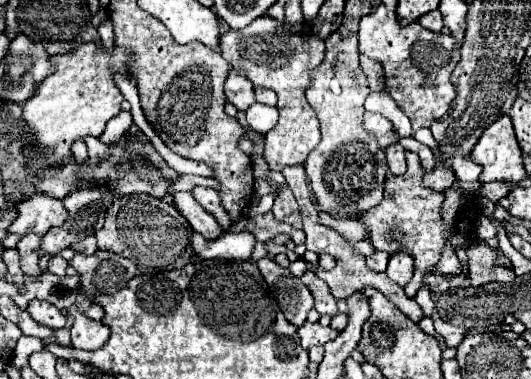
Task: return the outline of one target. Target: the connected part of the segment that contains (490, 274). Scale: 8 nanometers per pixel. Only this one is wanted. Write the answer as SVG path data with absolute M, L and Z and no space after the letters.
M476 240L476 244L470 244L468 248L468 278L470 284L482 286L488 282L510 282L514 280L512 268L500 268L496 266L496 248L488 248L484 240Z

